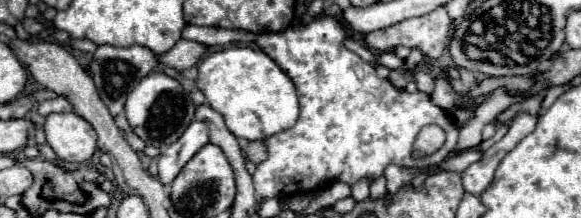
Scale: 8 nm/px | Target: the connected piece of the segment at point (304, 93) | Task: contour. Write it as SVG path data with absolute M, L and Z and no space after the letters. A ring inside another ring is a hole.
M330 16L316 18L306 26L286 28L282 32L266 32L258 36L256 44L292 78L300 100L300 118L296 126L264 140L268 148L268 158L262 164L258 164L256 172L252 174L258 202L262 198L288 198L292 194L310 192L334 180L342 180L346 184L354 184L364 176L374 180L380 174L384 174L384 168L388 164L424 168L424 166L442 162L446 154L454 150L458 142L458 128L454 126L450 114L434 106L428 94L424 92L408 94L406 90L394 88L390 80L378 78L372 64L364 62L360 56L344 48L342 40L346 36L348 36L348 30L344 28L344 24ZM428 124L440 126L446 132L446 142L438 152L422 158L414 158L412 144L418 132Z

